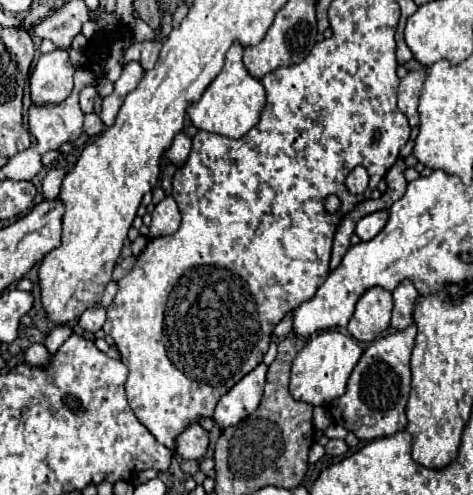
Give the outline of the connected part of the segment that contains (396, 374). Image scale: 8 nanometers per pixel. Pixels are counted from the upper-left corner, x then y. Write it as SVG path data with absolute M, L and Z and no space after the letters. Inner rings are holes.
M415 324L409 328L387 334L377 338L361 356L355 370L349 376L347 390L343 396L335 398L327 404L327 412L331 420L345 430L353 432L359 440L375 440L383 436L393 436L399 430L405 430L407 416L405 406L409 400L411 390L411 370L409 370L409 358L413 350L413 336L415 336ZM371 416L375 422L365 424L363 418Z

